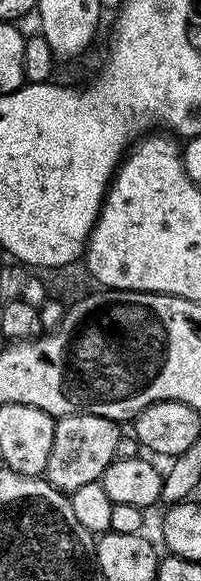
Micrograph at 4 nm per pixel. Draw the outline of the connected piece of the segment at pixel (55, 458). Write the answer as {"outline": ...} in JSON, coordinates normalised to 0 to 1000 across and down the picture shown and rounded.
{"outline":[[[333,713],[279,721],[269,764],[249,769],[249,792],[229,821],[279,843],[353,847],[423,833],[498,828],[552,795],[577,793],[577,773],[607,745],[567,723],[463,713]]]}

